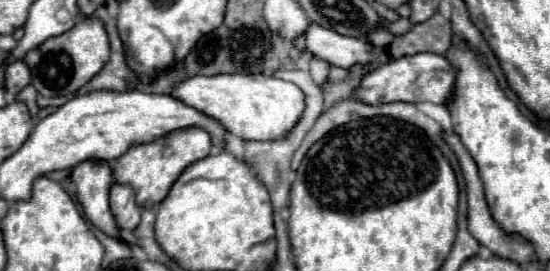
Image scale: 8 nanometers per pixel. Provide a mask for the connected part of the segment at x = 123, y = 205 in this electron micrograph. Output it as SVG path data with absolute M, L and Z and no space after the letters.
M115 183L109 193L109 205L119 231L133 231L139 225L141 209L137 207L135 193L129 185Z

